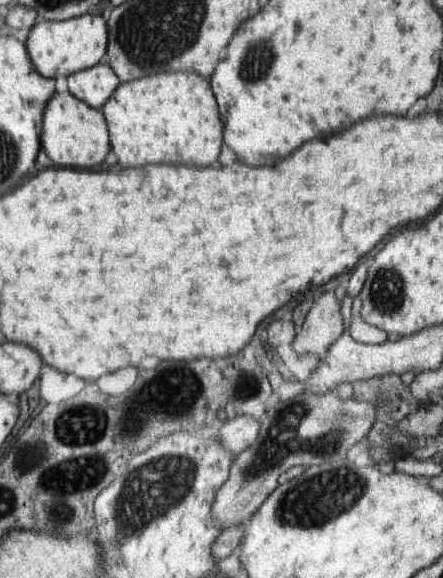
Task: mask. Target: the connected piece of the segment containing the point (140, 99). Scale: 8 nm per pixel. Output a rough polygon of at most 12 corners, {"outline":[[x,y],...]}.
{"outline":[[209,78],[123,82],[100,111],[121,168],[219,158]]}

